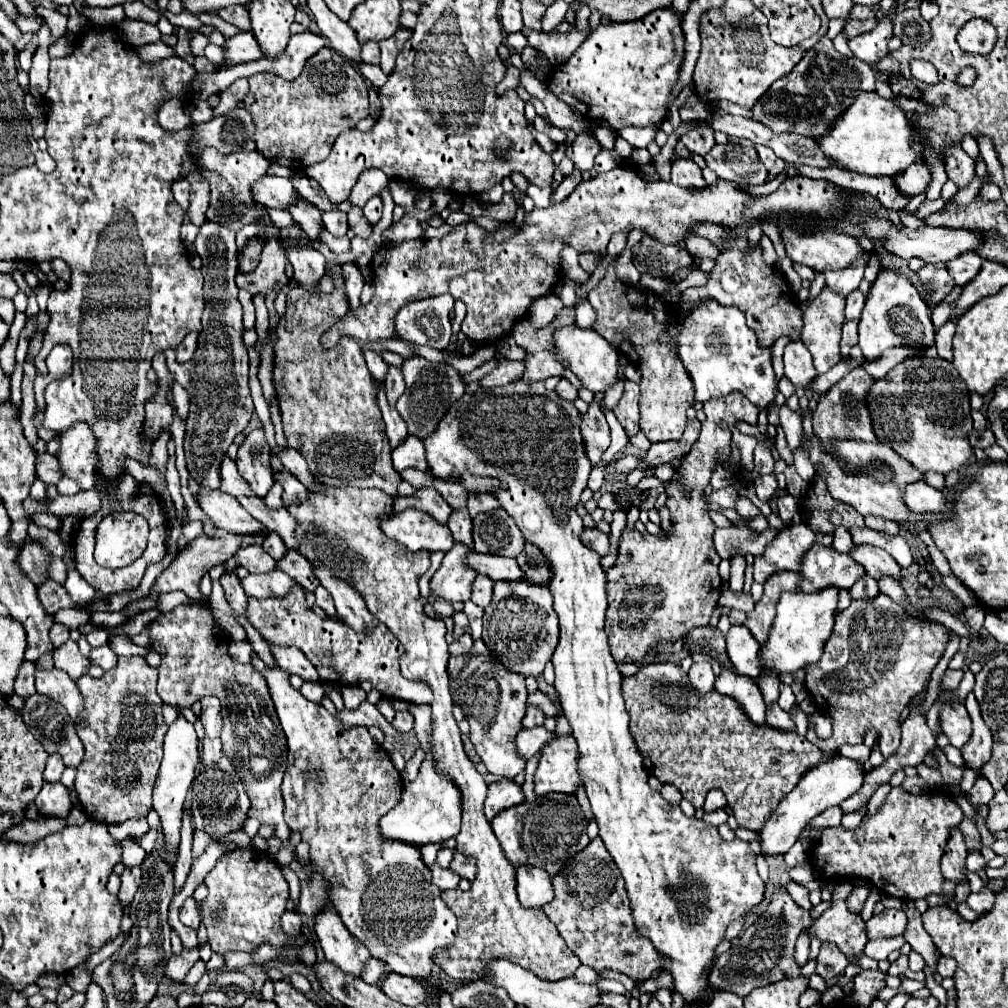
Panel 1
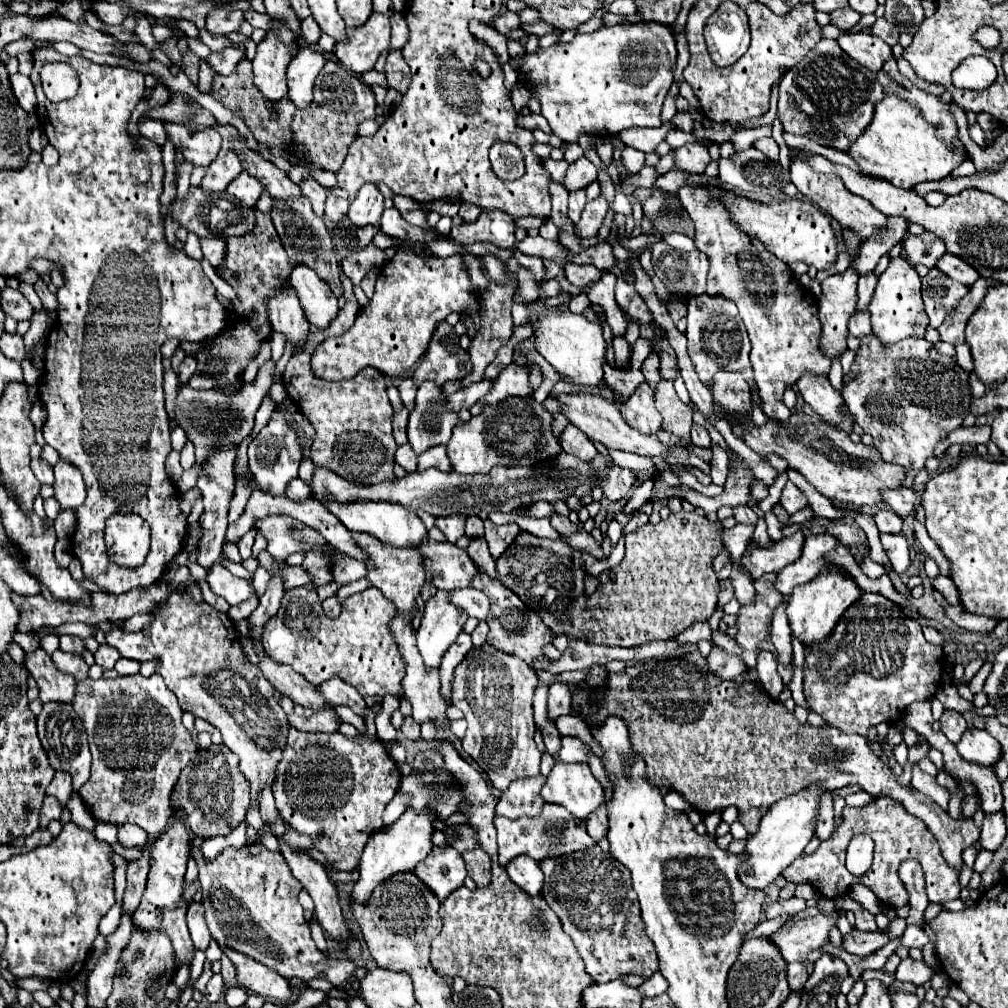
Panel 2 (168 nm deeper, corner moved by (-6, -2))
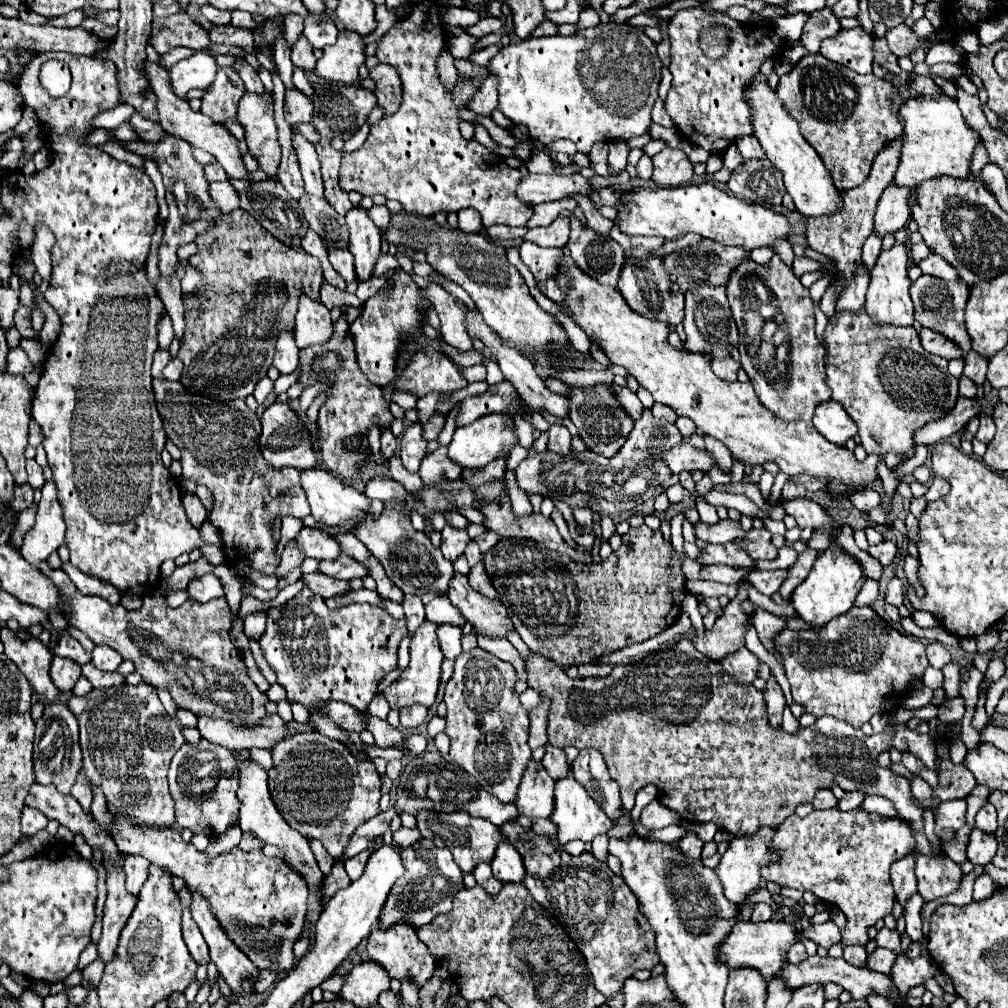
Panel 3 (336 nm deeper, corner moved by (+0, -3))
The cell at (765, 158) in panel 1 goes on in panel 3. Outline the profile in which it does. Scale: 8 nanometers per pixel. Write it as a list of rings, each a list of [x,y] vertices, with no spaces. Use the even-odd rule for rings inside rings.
[[[753,136],[741,138],[741,140],[737,142],[737,148],[739,148],[739,152],[743,154],[745,160],[749,160],[749,158],[763,158],[763,156],[765,156],[761,144],[757,144],[757,140],[753,140]]]

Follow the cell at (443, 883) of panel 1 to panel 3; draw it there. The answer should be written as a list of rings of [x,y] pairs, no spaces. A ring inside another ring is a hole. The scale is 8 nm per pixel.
[[[417,840],[401,852],[405,864],[405,874],[393,884],[385,906],[381,908],[379,928],[389,930],[393,924],[409,924],[421,928],[431,924],[439,914],[449,912],[455,894],[463,888],[463,872],[457,868],[451,852],[447,848],[437,848],[431,840]]]

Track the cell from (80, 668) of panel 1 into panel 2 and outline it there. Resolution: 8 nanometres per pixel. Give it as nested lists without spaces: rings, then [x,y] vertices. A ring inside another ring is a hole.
[[[55,651],[53,653],[53,663],[57,665],[57,669],[65,671],[65,673],[71,673],[77,681],[81,679],[87,679],[87,673],[89,673],[89,665],[83,661],[81,655],[75,655],[75,653],[65,653],[65,651]]]

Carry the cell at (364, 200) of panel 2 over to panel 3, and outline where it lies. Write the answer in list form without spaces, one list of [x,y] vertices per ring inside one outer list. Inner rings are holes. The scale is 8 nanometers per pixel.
[[[355,206],[345,220],[349,226],[349,250],[355,256],[357,282],[367,282],[381,254],[381,230],[359,206]]]

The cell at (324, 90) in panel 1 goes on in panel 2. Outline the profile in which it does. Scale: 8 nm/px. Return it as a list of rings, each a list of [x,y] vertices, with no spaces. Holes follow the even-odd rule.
[[[249,59],[239,63],[235,75],[215,77],[213,97],[229,109],[241,109],[243,121],[257,143],[267,147],[281,147],[291,155],[297,147],[305,147],[307,163],[319,169],[337,171],[347,155],[351,139],[357,135],[357,125],[363,119],[375,117],[375,95],[369,85],[365,85],[357,75],[351,75],[351,71],[347,71],[337,61],[327,61],[321,71],[323,73],[313,87],[313,101],[307,109],[299,109],[295,103],[291,103],[289,97],[279,99],[277,103],[265,99],[253,83],[253,69]]]

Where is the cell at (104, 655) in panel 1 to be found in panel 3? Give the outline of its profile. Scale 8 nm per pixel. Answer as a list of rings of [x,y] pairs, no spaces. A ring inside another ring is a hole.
[[[95,646],[95,650],[91,652],[93,656],[93,664],[99,668],[99,670],[117,670],[119,664],[123,662],[121,654],[117,654],[113,648],[109,646]]]

